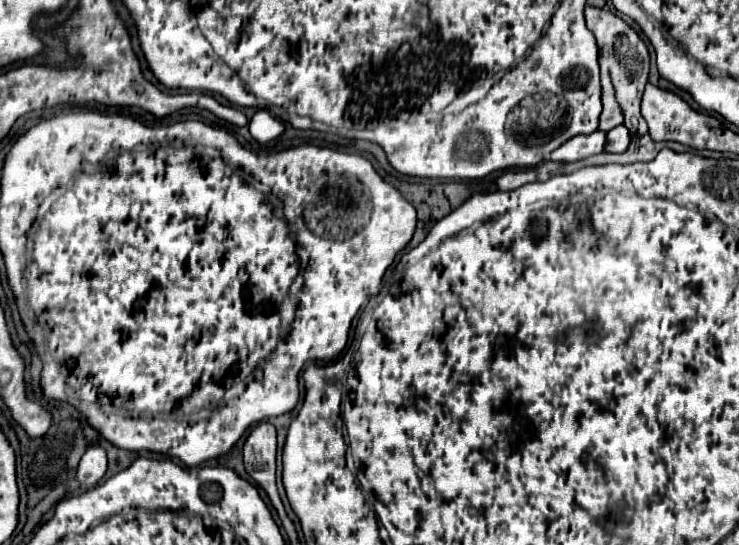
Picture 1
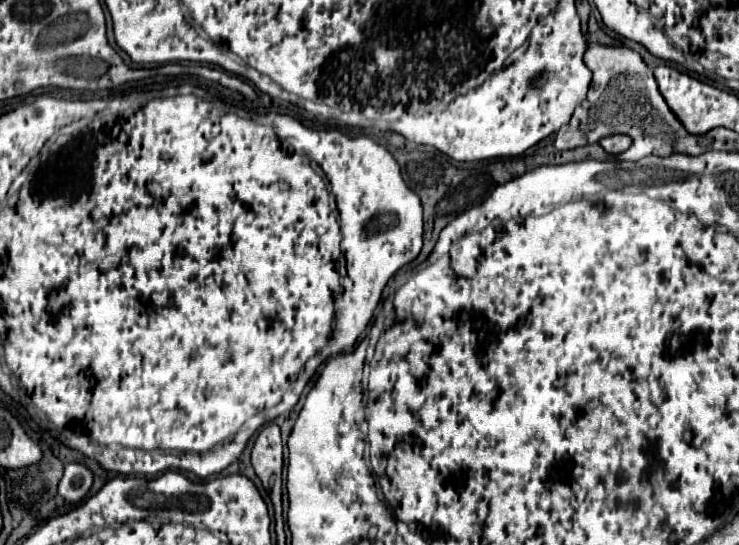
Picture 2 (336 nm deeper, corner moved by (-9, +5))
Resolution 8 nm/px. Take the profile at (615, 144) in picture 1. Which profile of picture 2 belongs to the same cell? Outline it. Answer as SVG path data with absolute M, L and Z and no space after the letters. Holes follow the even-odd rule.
M609 135L599 141L599 145L609 153L609 155L621 155L631 147L631 139L627 135Z

